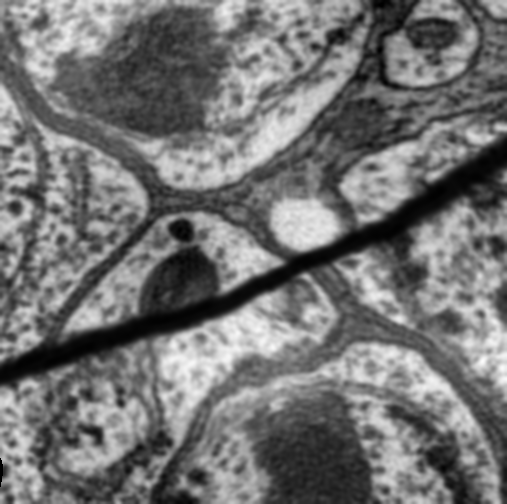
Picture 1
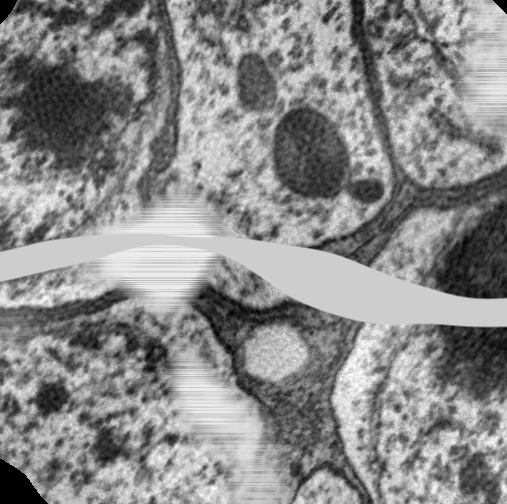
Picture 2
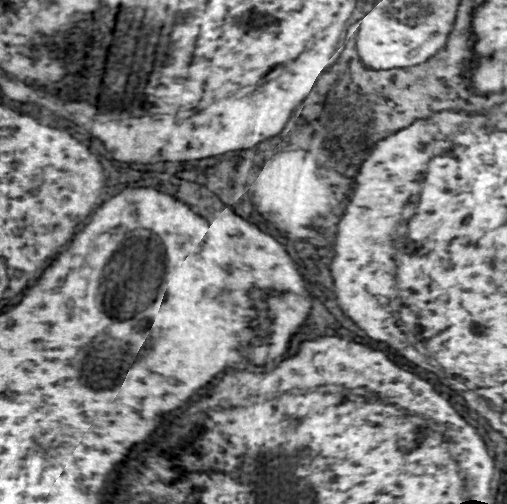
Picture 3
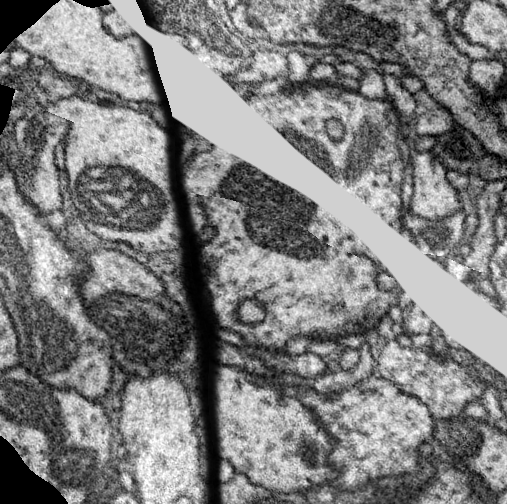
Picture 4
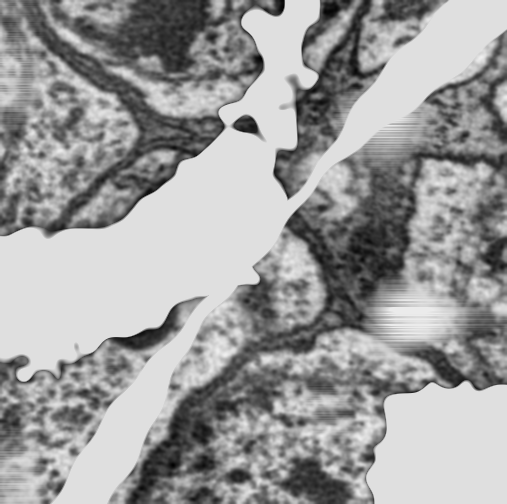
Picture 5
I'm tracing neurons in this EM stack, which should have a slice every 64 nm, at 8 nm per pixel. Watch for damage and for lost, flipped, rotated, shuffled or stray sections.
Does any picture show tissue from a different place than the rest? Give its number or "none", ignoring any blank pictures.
4

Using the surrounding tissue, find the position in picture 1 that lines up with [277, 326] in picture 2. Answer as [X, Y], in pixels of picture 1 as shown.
[283, 243]

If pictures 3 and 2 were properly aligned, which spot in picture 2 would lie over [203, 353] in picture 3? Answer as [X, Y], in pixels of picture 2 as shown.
[201, 143]

